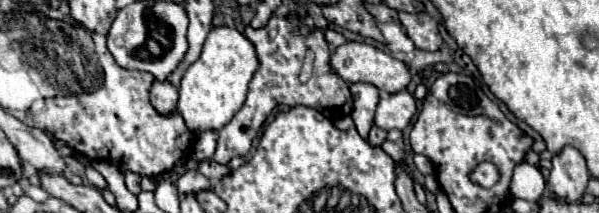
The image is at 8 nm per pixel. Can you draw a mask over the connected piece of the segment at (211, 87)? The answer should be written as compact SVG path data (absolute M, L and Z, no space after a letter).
M215 27L207 35L201 57L185 71L179 85L177 111L193 133L219 131L245 103L247 85L259 67L253 43L231 27Z

